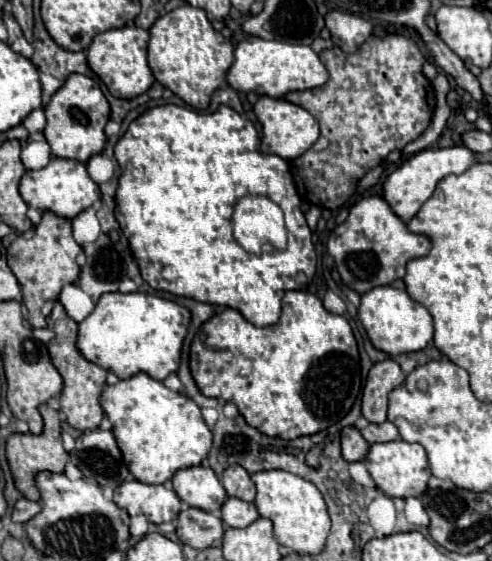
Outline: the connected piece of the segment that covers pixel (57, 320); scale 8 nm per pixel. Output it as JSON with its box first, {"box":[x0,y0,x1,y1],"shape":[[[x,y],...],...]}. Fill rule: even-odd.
{"box":[49,301,107,431],"shape":[[[57,301],[53,311],[51,311],[51,321],[53,321],[53,329],[57,333],[55,339],[49,341],[49,355],[53,365],[57,367],[57,371],[63,377],[63,391],[59,395],[61,401],[61,411],[67,415],[67,423],[79,431],[87,431],[87,429],[97,429],[101,419],[103,419],[103,409],[99,405],[99,397],[101,391],[107,385],[107,371],[91,361],[87,361],[81,351],[77,349],[77,323],[65,313],[63,305]]]}

